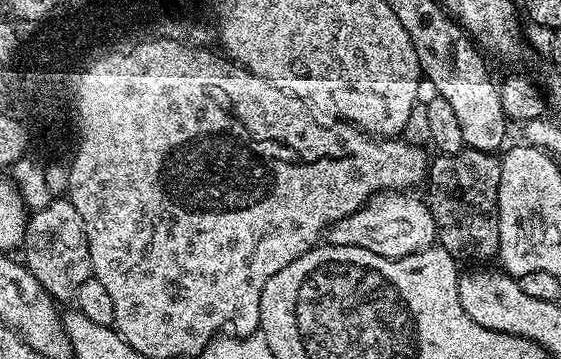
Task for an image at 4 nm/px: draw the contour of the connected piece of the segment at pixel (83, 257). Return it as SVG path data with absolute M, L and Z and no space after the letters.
M64 200L48 202L29 217L22 253L28 271L57 303L71 303L78 288L82 288L82 284L90 277L90 244L84 231L82 216L78 216L78 211Z

